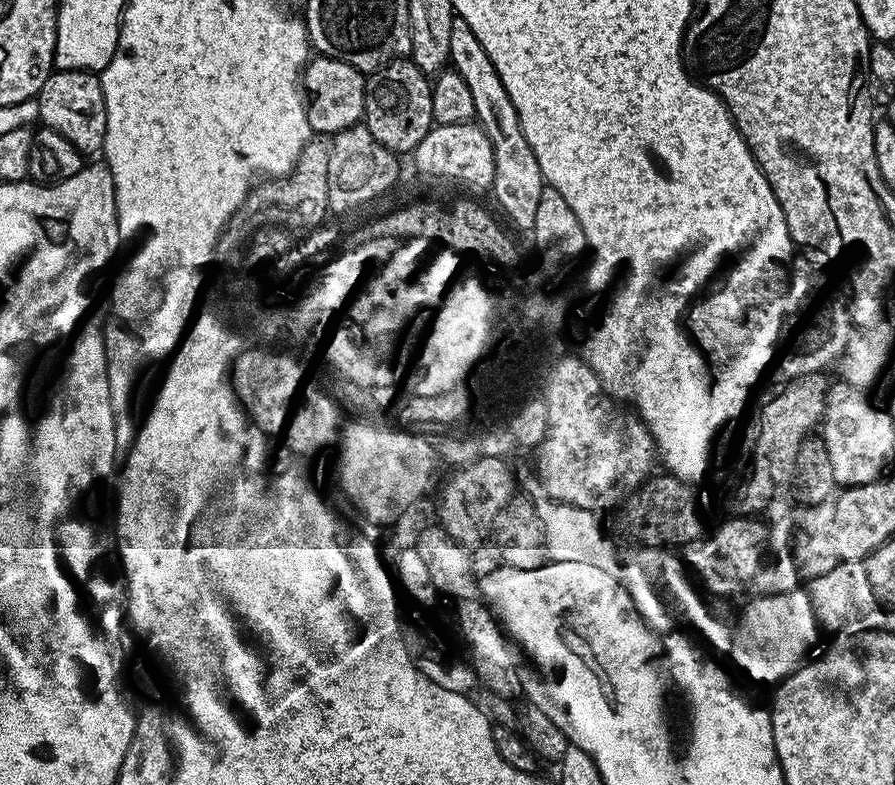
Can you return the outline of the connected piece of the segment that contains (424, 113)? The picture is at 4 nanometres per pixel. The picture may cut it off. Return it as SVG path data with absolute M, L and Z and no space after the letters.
M397 58L367 73L364 81L363 123L374 138L393 154L415 153L418 142L434 126L432 118L432 85L410 58Z

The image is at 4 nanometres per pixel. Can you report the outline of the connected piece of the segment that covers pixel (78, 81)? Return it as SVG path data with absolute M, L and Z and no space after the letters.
M56 70L42 86L38 97L39 119L43 127L52 128L81 154L99 153L106 138L106 102L97 73L82 70Z

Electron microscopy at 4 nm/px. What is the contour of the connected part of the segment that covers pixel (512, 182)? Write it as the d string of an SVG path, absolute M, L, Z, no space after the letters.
M453 15L450 30L450 64L470 86L470 98L474 98L475 119L484 133L490 138L494 152L494 178L491 195L496 195L502 211L516 228L531 230L534 218L538 218L538 198L542 198L542 190L546 186L544 176L540 173L538 158L534 158L534 150L530 150L530 142L526 142L526 134L522 134L522 126L518 114L514 110L514 102L510 102L510 94L506 94L506 86L498 78L494 70L494 62L486 54L482 42L474 38L474 30L462 17Z

